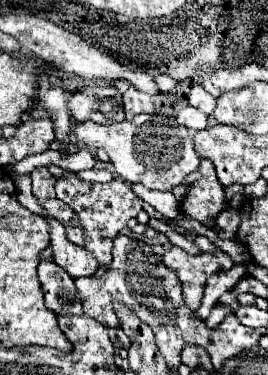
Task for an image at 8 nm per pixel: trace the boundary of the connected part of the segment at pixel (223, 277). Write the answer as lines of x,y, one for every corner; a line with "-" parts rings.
234,264
230,270
224,270
224,272
216,272
208,278
206,282
206,288
204,288
204,298
202,298
202,306
198,308
198,316
202,316
202,320
206,320
206,316
210,314
210,310
214,308
214,304
218,302
220,294
224,292
230,292
238,278
242,278
246,274
246,266
244,264

